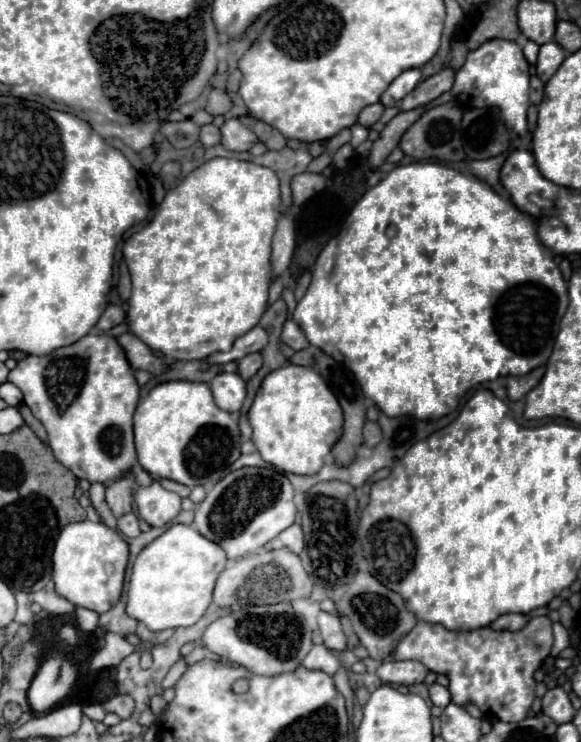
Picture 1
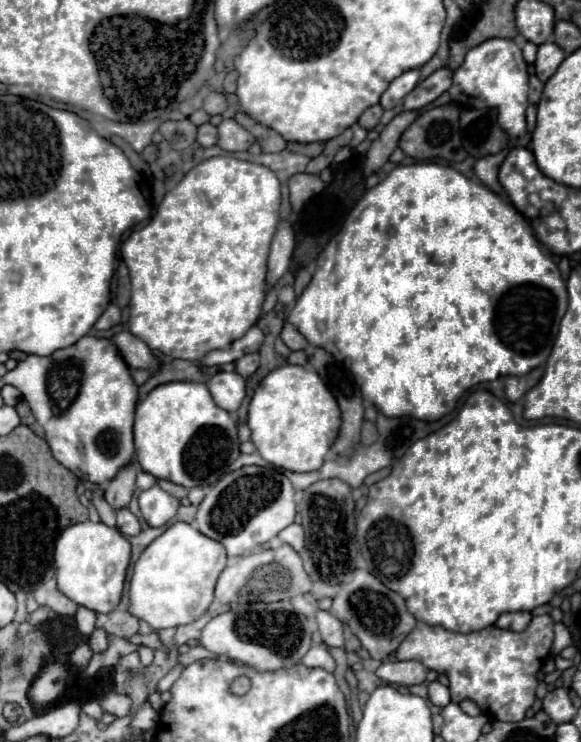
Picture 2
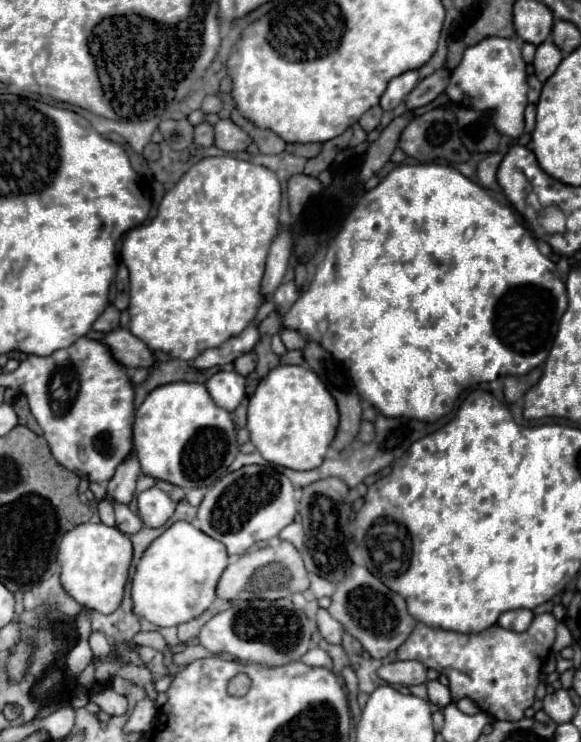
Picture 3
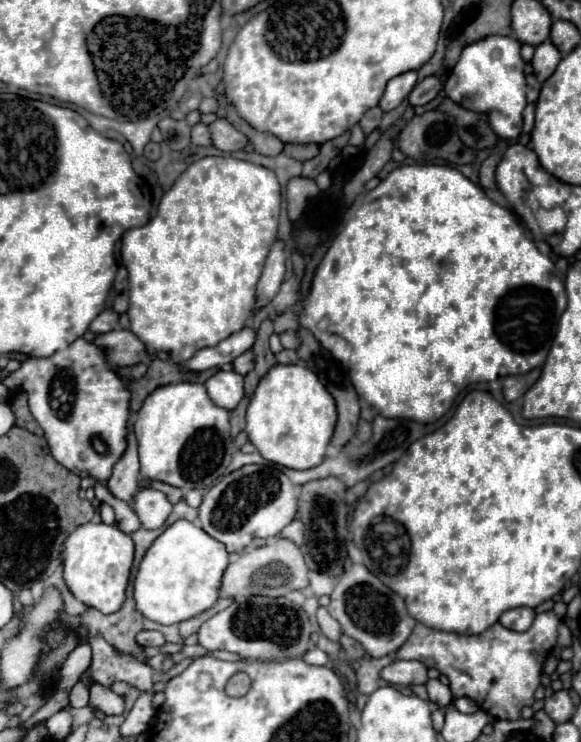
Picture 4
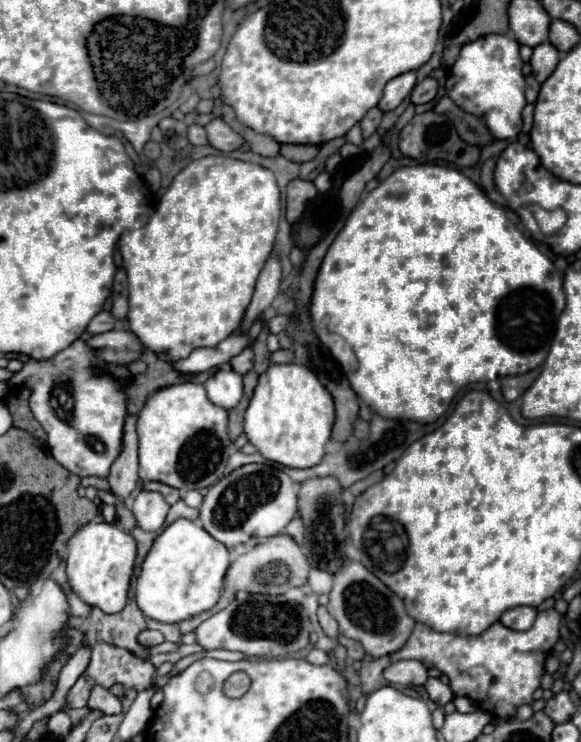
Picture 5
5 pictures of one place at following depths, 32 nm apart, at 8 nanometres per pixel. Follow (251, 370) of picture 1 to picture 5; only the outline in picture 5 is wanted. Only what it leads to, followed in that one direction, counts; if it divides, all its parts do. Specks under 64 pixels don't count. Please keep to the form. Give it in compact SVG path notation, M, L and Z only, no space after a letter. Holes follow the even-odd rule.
M244 348L238 356L234 356L234 358L230 360L230 366L232 366L234 372L238 372L238 374L246 374L246 372L252 368L252 360L254 360L254 352L252 352L252 348Z

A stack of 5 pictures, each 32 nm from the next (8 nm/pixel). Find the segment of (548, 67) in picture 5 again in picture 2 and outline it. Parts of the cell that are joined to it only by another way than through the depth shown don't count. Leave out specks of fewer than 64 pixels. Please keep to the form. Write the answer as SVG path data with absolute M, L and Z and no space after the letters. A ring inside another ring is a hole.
M554 42L540 44L538 54L536 54L536 62L534 62L538 80L546 82L556 72L556 68L560 66L562 60L564 60L564 52L562 52L560 46L556 46Z

